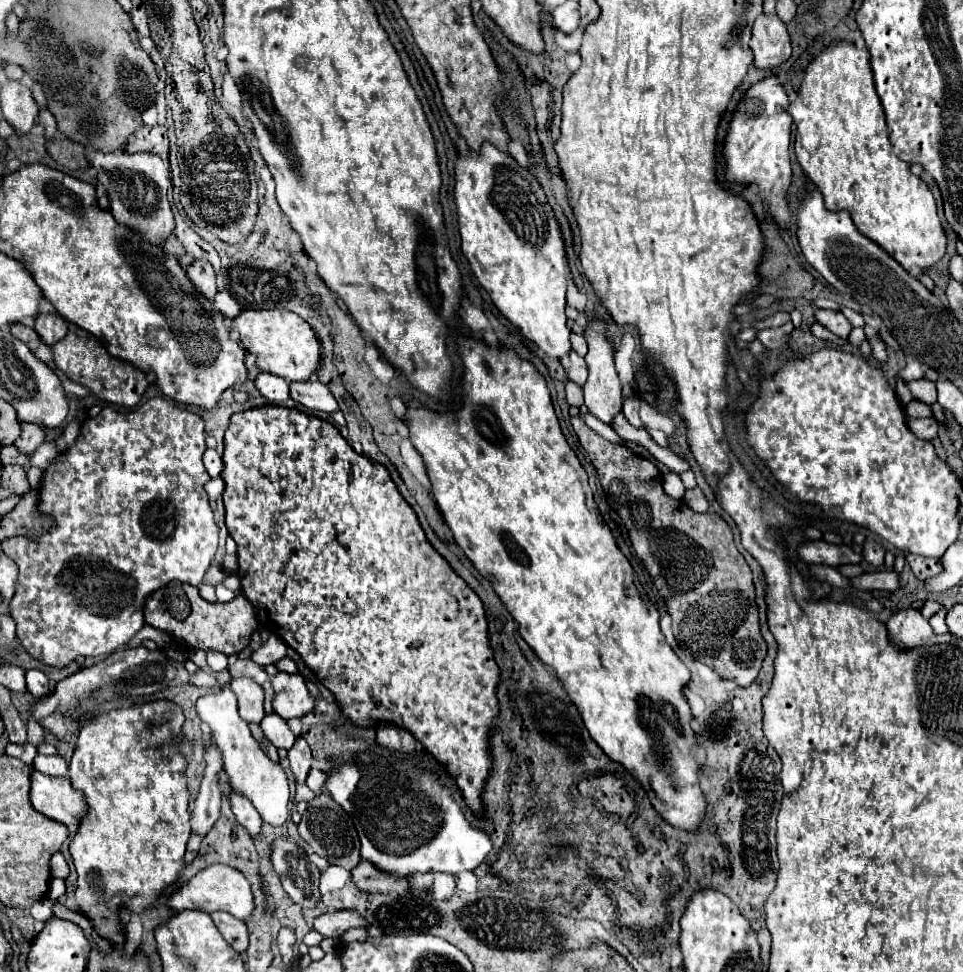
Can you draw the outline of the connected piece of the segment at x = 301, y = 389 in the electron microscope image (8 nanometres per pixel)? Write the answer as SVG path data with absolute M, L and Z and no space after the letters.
M317 379L291 383L291 399L295 403L303 405L305 409L311 409L311 411L333 413L333 411L339 409L339 405L337 405L335 397L331 395L331 391Z

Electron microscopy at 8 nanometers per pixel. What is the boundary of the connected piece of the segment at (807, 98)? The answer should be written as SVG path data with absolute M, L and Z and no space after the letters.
M837 43L825 49L805 71L805 79L799 89L799 99L789 105L789 113L795 123L795 153L807 173L807 177L823 193L825 207L829 211L847 209L859 233L887 251L905 271L913 267L925 271L935 265L947 247L947 237L941 227L935 199L929 187L909 171L909 163L901 161L889 143L885 113L875 91L873 71L869 63L869 51L857 49L851 43Z

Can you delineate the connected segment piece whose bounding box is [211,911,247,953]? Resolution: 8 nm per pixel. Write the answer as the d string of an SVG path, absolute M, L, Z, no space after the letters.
M211 913L213 923L217 925L219 933L223 935L223 939L237 951L243 953L247 949L247 925L239 919L235 919L233 915L227 913Z

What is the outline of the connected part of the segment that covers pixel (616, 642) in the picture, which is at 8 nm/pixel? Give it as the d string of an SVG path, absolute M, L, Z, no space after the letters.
M459 339L459 353L461 353L463 363L465 363L465 391L463 391L465 399L463 399L461 409L457 413L439 415L439 413L425 409L419 403L411 403L411 405L407 405L407 413L405 413L405 425L409 427L409 439L415 445L415 449L421 453L425 465L427 465L427 475L429 475L431 485L433 485L433 495L435 495L437 507L441 509L445 523L453 531L457 545L463 549L463 553L469 557L469 561L475 565L475 569L487 581L491 581L495 593L499 595L499 599L503 601L507 611L513 615L513 619L519 623L519 633L525 639L525 643L535 651L535 655L545 665L555 669L567 695L571 697L571 701L579 709L581 719L583 719L589 735L593 737L593 741L605 751L605 755L609 759L623 765L635 777L635 781L641 783L641 787L649 795L653 809L669 825L683 829L683 831L695 831L703 821L707 801L705 801L703 791L699 787L701 765L697 763L697 759L691 753L691 747L695 745L697 735L691 729L693 717L691 717L689 703L683 695L683 689L687 687L691 673L683 665L683 661L675 655L675 651L669 647L669 643L665 641L665 635L661 633L661 627L659 627L659 613L651 613L647 609L639 589L635 587L633 567L627 561L627 557L621 553L621 549L617 547L611 529L605 525L605 521L597 509L597 503L593 499L593 493L589 489L587 473L581 467L577 455L567 445L567 441L561 433L545 379L537 373L537 369L531 363L519 359L515 355L515 351L511 351L511 349L493 349L487 343L477 341L477 339Z

